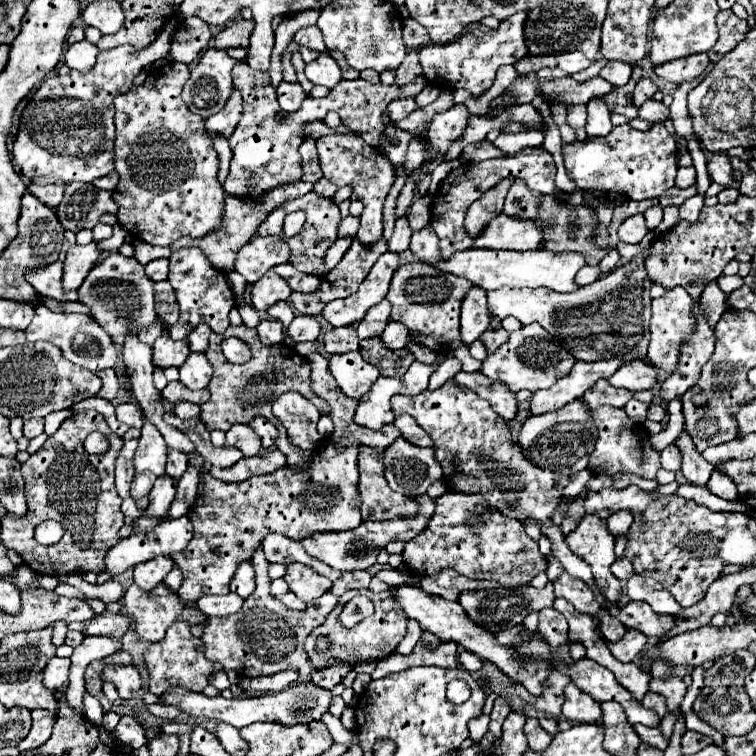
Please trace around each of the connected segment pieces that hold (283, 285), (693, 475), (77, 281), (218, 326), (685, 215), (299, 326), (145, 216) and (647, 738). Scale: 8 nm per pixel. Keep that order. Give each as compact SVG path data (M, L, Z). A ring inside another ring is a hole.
M267 271L253 287L251 287L251 303L257 311L267 311L277 301L285 301L291 295L291 287L285 279Z
M681 433L675 441L683 453L683 465L681 471L685 475L685 479L693 485L705 485L713 473L713 465L707 463L701 453L695 451L695 445L691 441L691 437L687 433Z
M95 243L73 245L67 251L67 259L63 263L63 291L75 291L91 271L93 263L99 261L99 255L101 251Z
M197 247L179 249L169 257L169 261L171 269L167 279L173 285L181 307L179 321L169 329L171 339L185 339L189 331L193 331L193 327L199 323L207 323L215 333L223 333L229 327L229 311L235 307L235 295L231 291L227 275L223 271L217 271Z
M695 195L695 197L689 197L683 205L681 205L681 213L679 213L679 219L685 219L685 221L689 221L689 223L693 223L693 221L697 221L697 217L699 217L699 211L701 211L701 207L703 207L703 195Z
M297 315L289 325L289 335L295 341L315 341L319 337L319 331L321 331L321 325L315 317Z
M169 61L167 65L163 67L155 67L143 85L139 87L131 87L127 93L119 95L113 103L115 103L115 127L117 127L117 135L115 135L115 171L119 173L119 185L117 189L113 191L113 199L115 203L119 205L119 213L117 213L117 221L119 225L129 231L133 237L137 239L143 239L151 245L161 245L161 247L169 247L173 245L177 239L189 235L189 237L203 237L203 235L209 235L209 231L215 231L217 227L221 227L221 219L223 219L223 213L225 213L225 191L221 187L221 183L217 181L217 167L219 167L219 159L217 159L217 153L213 149L213 141L209 137L209 133L205 131L205 125L203 125L203 119L201 115L195 115L187 109L187 105L181 101L181 89L185 85L185 81L189 79L189 65L185 63L173 63Z
M637 723L635 731L641 737L641 741L649 743L651 747L657 747L657 749L665 749L667 747L667 741L663 739L663 735L661 735L661 731L657 727L645 727L645 725Z

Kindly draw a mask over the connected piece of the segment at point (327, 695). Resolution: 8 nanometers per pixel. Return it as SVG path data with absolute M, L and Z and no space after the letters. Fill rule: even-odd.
M301 679L299 685L291 685L279 693L267 693L267 695L259 695L259 697L241 697L241 699L223 699L221 695L207 697L205 693L185 691L185 687L169 687L169 691L165 691L161 695L161 703L179 707L183 713L187 713L191 717L217 719L217 721L225 721L237 729L243 729L255 721L275 721L275 723L283 723L283 725L295 725L295 723L309 723L313 719L321 719L321 715L327 713L329 705L331 705L331 691L313 685L309 679Z

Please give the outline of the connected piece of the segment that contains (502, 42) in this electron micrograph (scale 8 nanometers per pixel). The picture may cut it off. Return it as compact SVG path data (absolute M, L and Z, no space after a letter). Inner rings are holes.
M519 11L519 13L511 15L509 19L503 19L497 29L487 29L487 27L479 25L475 31L461 35L453 43L445 43L445 45L433 43L433 45L423 47L419 51L423 77L429 79L429 83L437 85L437 87L447 87L447 89L461 87L461 89L467 89L475 97L483 95L491 87L495 73L501 65L515 63L523 55L529 53L529 49L525 47L525 35L523 35L527 15L529 15L529 11Z

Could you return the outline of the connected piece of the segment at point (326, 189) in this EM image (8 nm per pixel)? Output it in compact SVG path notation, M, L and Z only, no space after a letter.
M321 177L321 179L315 183L313 191L315 191L317 195L321 195L321 197L333 197L335 191L337 191L337 187L335 187L333 183L329 183L329 181L325 181L325 179Z

